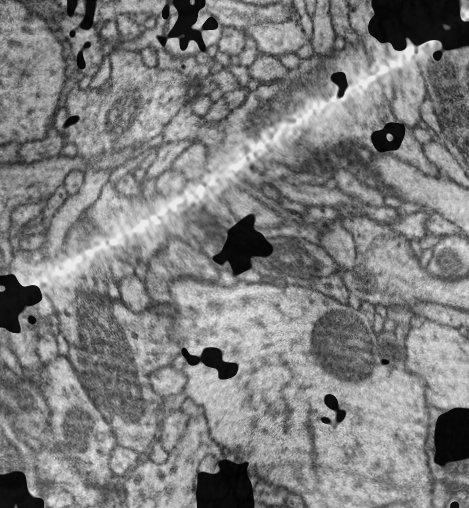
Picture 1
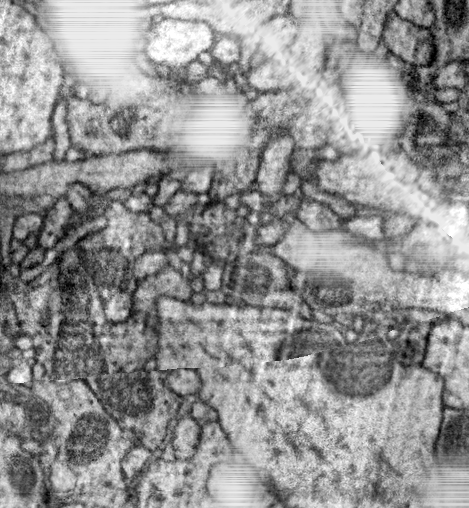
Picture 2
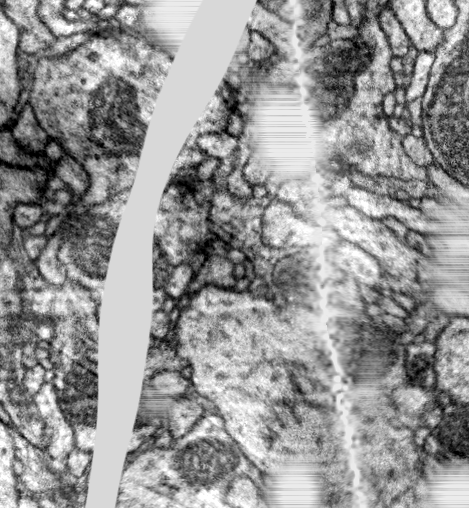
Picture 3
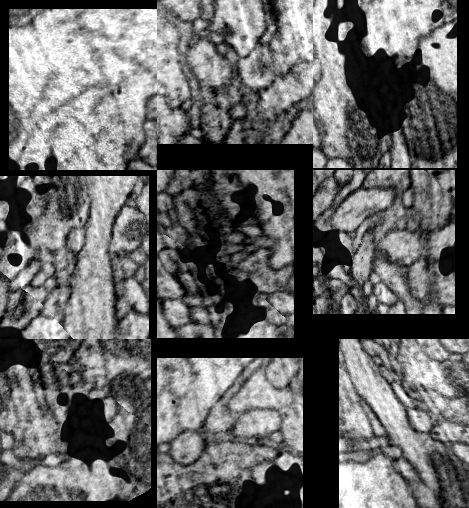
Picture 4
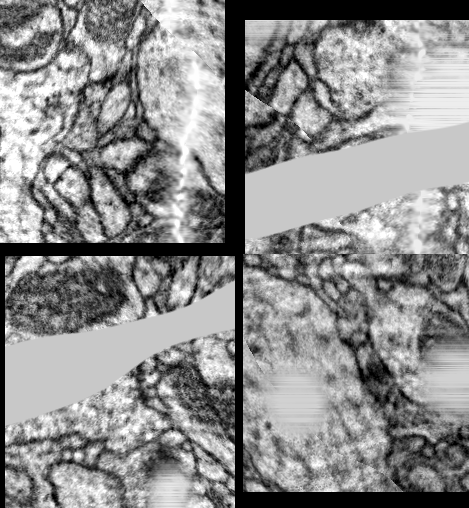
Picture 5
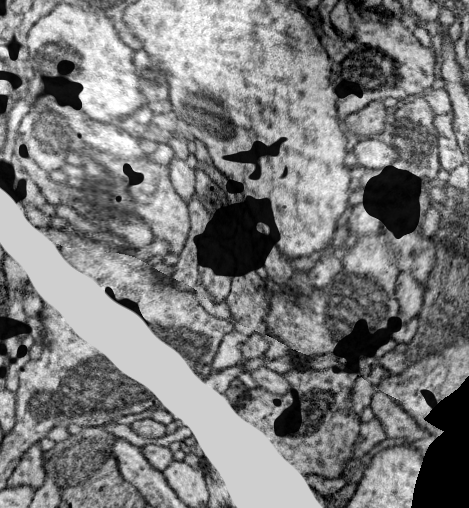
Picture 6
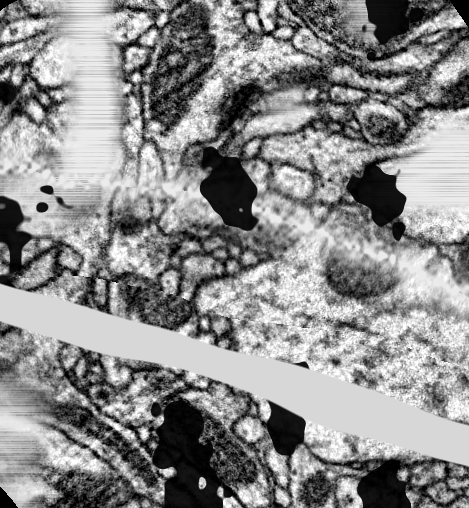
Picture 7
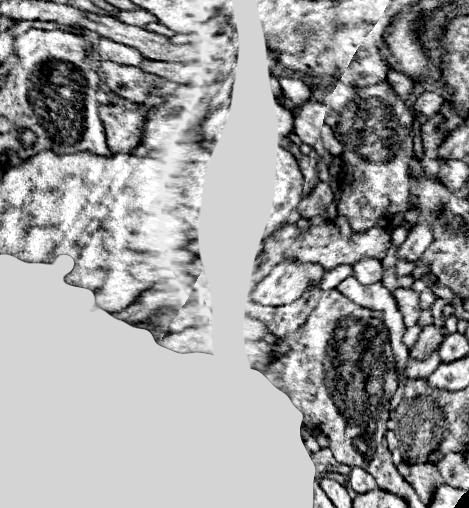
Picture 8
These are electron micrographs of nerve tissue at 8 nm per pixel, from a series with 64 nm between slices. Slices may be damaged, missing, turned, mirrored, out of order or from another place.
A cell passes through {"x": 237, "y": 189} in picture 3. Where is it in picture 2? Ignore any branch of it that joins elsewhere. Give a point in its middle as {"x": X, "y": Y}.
{"x": 183, "y": 201}

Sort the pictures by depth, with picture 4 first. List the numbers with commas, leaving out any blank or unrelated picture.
4, 2, 1, 7, 3, 6, 8, 5

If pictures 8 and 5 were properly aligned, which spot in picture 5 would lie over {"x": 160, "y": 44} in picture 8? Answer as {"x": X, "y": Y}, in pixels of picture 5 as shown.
{"x": 60, "y": 219}

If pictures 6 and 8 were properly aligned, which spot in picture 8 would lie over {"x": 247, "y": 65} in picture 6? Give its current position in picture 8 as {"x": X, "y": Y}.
{"x": 35, "y": 240}

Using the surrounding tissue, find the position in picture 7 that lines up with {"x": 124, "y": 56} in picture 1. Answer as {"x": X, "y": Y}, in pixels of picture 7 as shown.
{"x": 10, "y": 126}

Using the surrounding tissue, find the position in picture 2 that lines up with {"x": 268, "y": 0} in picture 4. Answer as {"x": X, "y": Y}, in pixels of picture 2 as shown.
{"x": 178, "y": 78}

